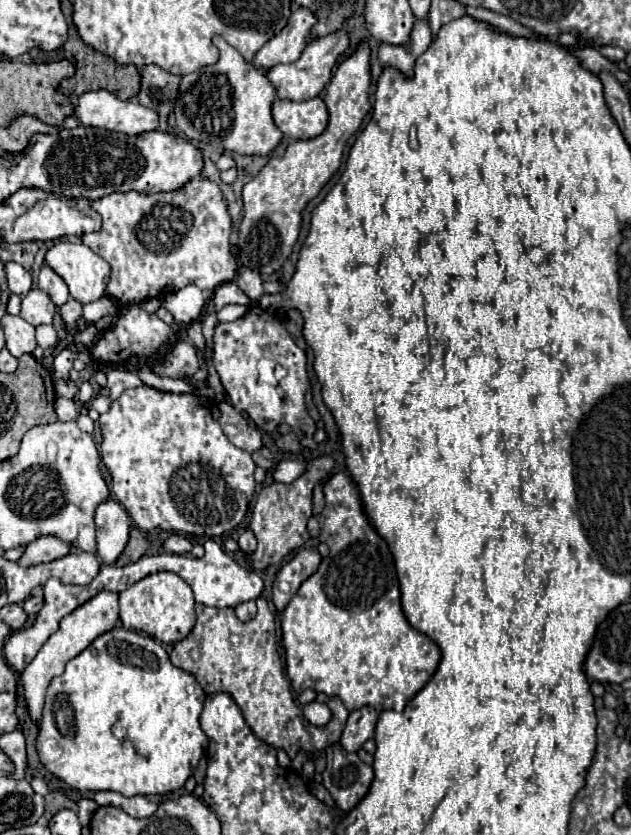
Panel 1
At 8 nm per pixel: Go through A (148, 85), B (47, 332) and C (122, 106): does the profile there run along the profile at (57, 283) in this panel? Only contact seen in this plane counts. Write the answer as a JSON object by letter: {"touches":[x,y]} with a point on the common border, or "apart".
{"A":"apart","B":"apart","C":"apart"}

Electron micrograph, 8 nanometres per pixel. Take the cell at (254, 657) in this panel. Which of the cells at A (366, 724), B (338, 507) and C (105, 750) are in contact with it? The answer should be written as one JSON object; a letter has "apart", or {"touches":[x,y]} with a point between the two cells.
{"A":{"touches":[344,727]},"B":{"touches":[286,675]},"C":{"touches":[186,672]}}

